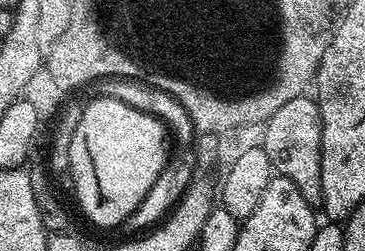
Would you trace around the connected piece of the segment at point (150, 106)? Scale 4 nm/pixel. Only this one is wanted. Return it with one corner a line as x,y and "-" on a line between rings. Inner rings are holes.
103,78
97,81
93,88
95,97
110,96
113,100
122,100
128,106
138,108
141,112
149,112
151,116
157,116
172,137
172,148
178,151
175,156
173,153
169,157
166,167
158,176
158,181
154,183
152,190
140,202
140,206
120,226
121,231
130,232
126,234
138,234
157,225
175,207
180,194
185,193
188,187
187,181
185,182
186,171
192,168
196,160
196,129
193,122
190,121
190,115
186,113
184,106
180,106
180,102
175,96
169,96
167,92
162,92
159,88
149,87
141,80

